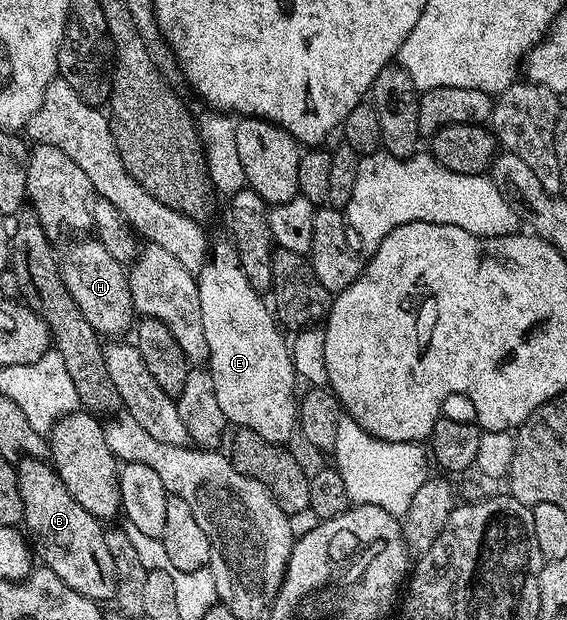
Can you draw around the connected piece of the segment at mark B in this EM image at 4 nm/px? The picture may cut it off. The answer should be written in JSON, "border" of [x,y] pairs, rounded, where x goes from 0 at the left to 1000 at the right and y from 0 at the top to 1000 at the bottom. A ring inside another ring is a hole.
{"border":[[[46,739],[30,750],[30,756],[35,810],[42,810],[39,845],[51,869],[58,873],[56,884],[65,902],[79,915],[90,916],[99,932],[127,945],[134,958],[148,958],[148,965],[168,971],[199,969],[205,952],[205,913],[198,913],[198,894],[183,874],[182,847],[162,829],[155,829],[155,823],[148,823],[148,816],[141,816],[141,810],[127,803],[127,797],[120,797],[113,777],[106,777],[102,763],[86,747],[67,739]]]}

